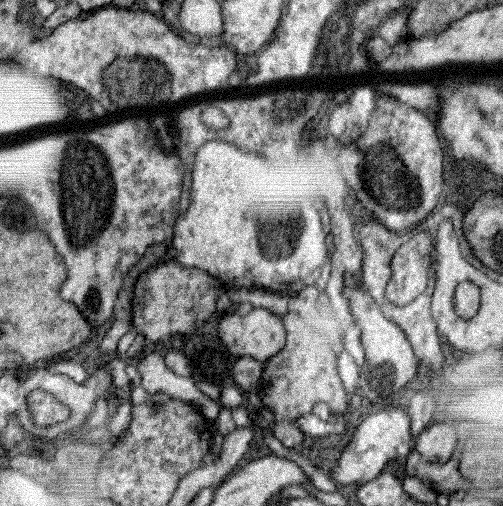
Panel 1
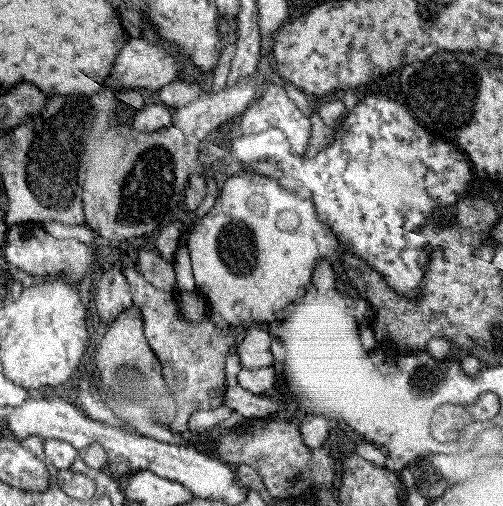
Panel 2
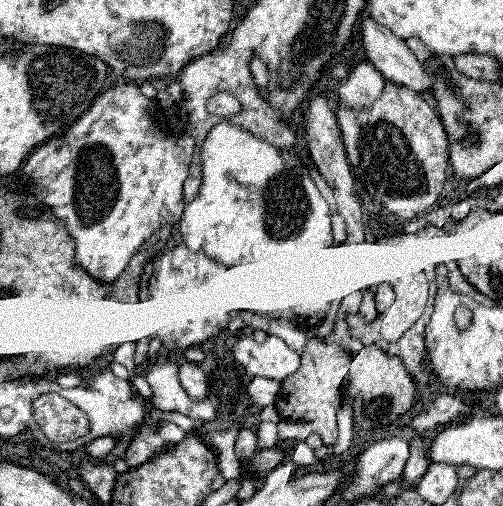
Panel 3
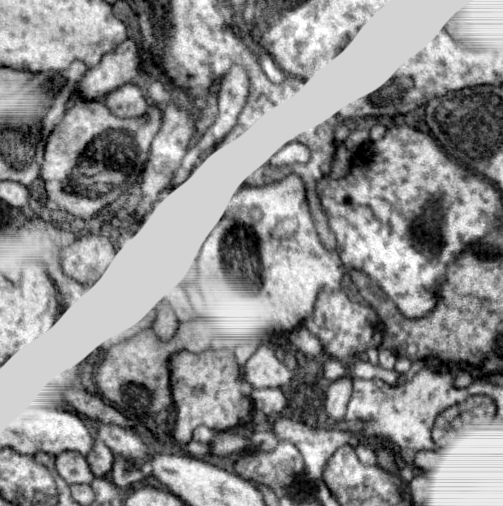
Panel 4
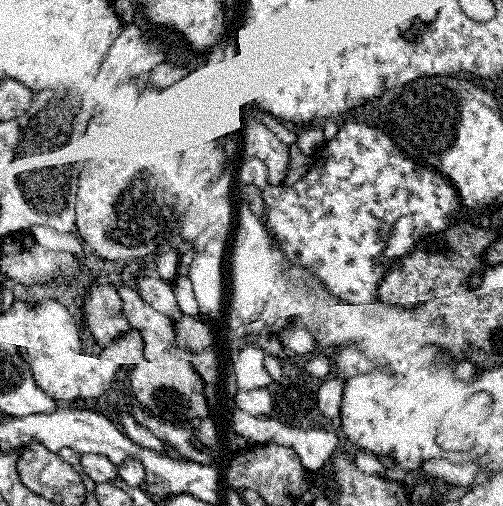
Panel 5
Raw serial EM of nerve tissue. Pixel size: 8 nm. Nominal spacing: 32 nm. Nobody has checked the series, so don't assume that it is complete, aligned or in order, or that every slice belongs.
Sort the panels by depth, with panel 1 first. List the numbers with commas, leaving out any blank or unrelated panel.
1, 3, 4, 5, 2

